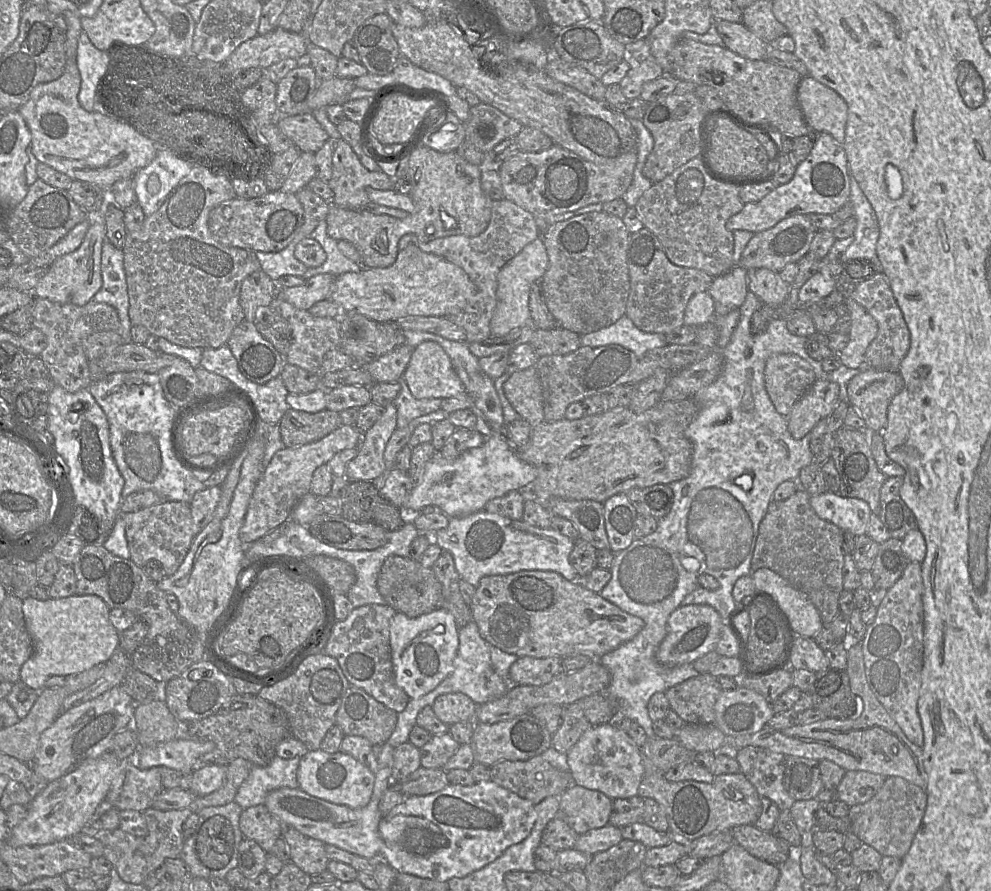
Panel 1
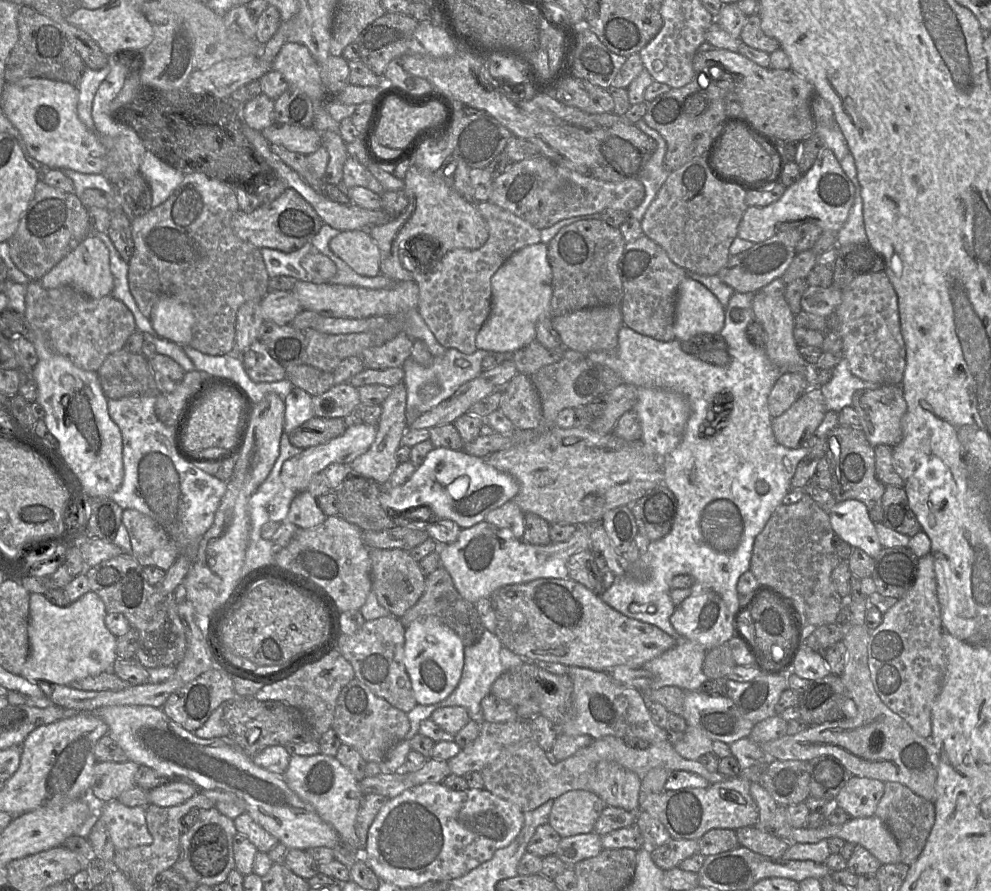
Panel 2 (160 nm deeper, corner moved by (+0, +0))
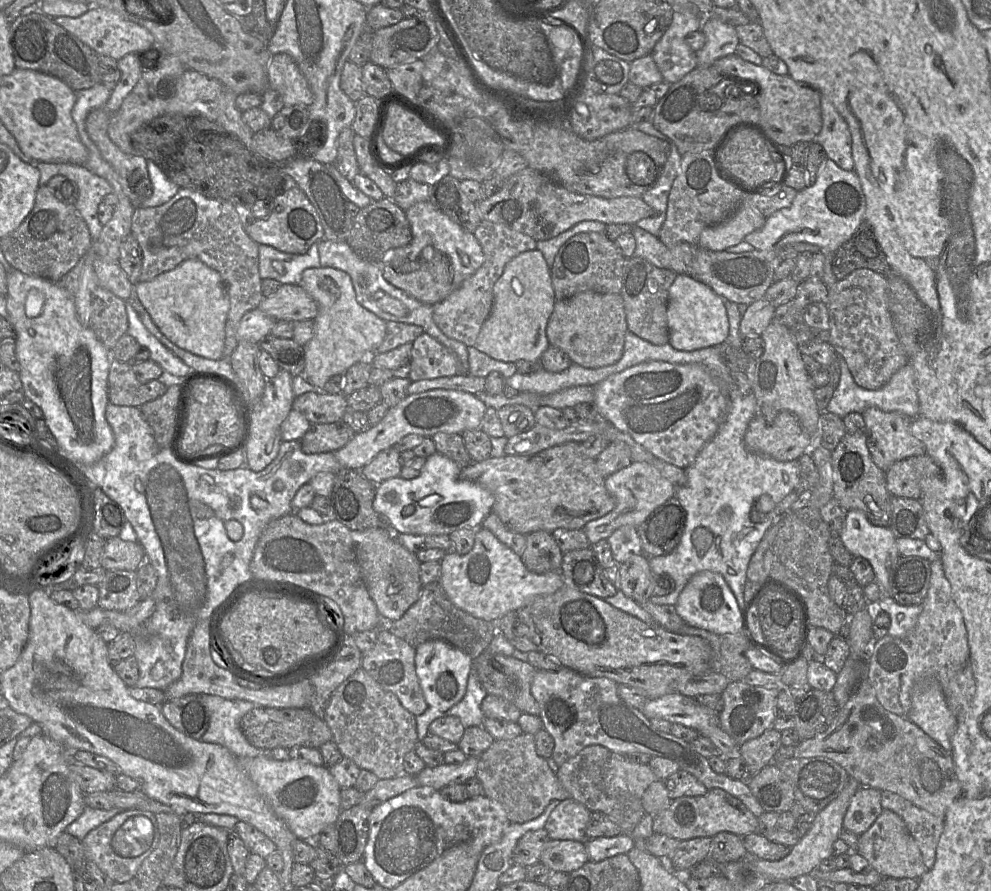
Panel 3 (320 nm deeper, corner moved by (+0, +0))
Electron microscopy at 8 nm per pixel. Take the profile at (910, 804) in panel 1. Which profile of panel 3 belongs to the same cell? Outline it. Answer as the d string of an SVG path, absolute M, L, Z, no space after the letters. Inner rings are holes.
M888 790L881 792L881 805L903 819L919 846L924 865L930 870L934 866L937 846L944 831L944 818Z

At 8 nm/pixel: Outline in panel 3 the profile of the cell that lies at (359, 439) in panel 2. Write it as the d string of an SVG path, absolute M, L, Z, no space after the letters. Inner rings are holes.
M436 389L407 395L397 405L389 408L378 424L365 432L356 433L334 454L344 468L361 470L379 452L393 447L409 434L432 437L437 433L462 434L466 430L480 429L486 410L487 406L476 395L464 391Z

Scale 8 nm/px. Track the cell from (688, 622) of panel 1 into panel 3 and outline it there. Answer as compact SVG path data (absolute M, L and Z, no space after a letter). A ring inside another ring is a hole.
M711 571L696 573L688 581L675 604L677 614L691 627L704 629L719 636L737 634L741 628L740 608L724 577Z

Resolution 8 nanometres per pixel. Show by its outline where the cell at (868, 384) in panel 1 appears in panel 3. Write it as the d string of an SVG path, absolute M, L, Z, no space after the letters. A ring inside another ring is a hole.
M870 407L862 416L867 447L882 471L900 460L926 454L924 443L911 432L911 418L907 415Z

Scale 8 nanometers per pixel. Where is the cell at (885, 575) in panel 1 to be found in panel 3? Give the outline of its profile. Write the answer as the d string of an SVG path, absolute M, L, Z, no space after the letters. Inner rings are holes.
M899 555L889 577L889 595L901 605L924 601L930 584L930 561L913 555Z

